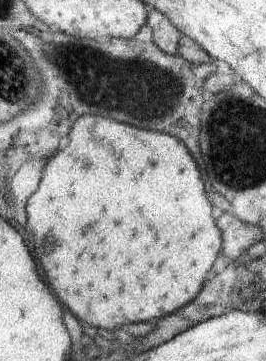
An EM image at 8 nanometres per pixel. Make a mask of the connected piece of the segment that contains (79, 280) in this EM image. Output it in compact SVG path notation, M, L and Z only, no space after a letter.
M95 115L81 117L75 123L75 129L71 131L69 139L71 139L71 143L48 161L39 189L29 198L26 211L26 216L29 213L29 217L27 217L29 227L35 233L35 255L37 255L39 263L43 265L47 279L49 279L51 287L55 289L55 293L59 295L59 299L79 319L83 319L79 323L83 325L83 329L89 327L89 323L97 325L97 327L113 329L113 327L119 327L125 323L151 321L151 319L169 315L183 305L190 304L198 296L199 287L203 285L205 275L209 275L209 269L215 269L220 264L221 233L219 233L219 227L215 227L215 221L211 217L211 205L205 197L205 189L203 189L201 175L197 171L197 165L191 159L191 155L187 153L185 145L171 135L149 131L149 129L141 131L139 127L131 127L131 125L117 123L117 121L105 119L105 117L95 117Z

